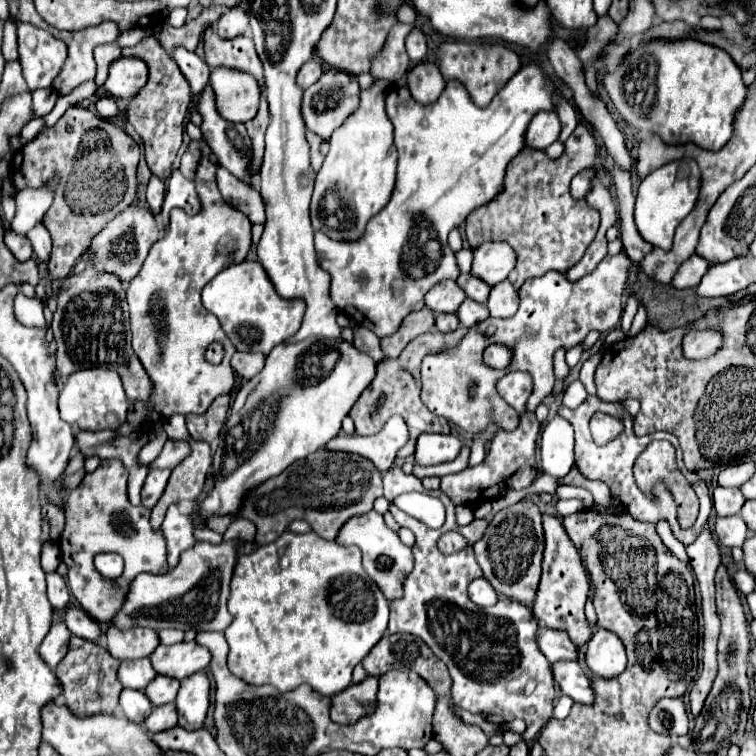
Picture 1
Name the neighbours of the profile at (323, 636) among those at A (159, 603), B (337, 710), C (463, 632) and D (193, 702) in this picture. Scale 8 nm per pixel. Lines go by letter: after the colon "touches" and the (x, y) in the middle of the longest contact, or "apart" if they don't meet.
A: touches (228, 596)
B: touches (342, 690)
C: touches (388, 618)
D: apart

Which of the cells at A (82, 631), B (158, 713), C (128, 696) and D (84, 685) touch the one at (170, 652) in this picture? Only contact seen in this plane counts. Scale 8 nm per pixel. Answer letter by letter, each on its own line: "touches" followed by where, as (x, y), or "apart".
A: apart
B: apart
C: apart
D: apart

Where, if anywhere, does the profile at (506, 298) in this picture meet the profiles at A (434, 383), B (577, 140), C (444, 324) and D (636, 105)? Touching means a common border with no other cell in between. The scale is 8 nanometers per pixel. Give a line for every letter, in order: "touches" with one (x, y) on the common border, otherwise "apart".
A: touches (514, 313)
B: touches (512, 284)
C: apart
D: apart

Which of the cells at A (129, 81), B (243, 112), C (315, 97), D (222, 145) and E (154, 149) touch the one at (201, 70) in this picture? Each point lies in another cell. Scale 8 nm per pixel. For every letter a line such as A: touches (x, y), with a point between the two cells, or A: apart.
A: apart
B: touches (209, 76)
C: apart
D: touches (197, 95)
E: touches (186, 80)

